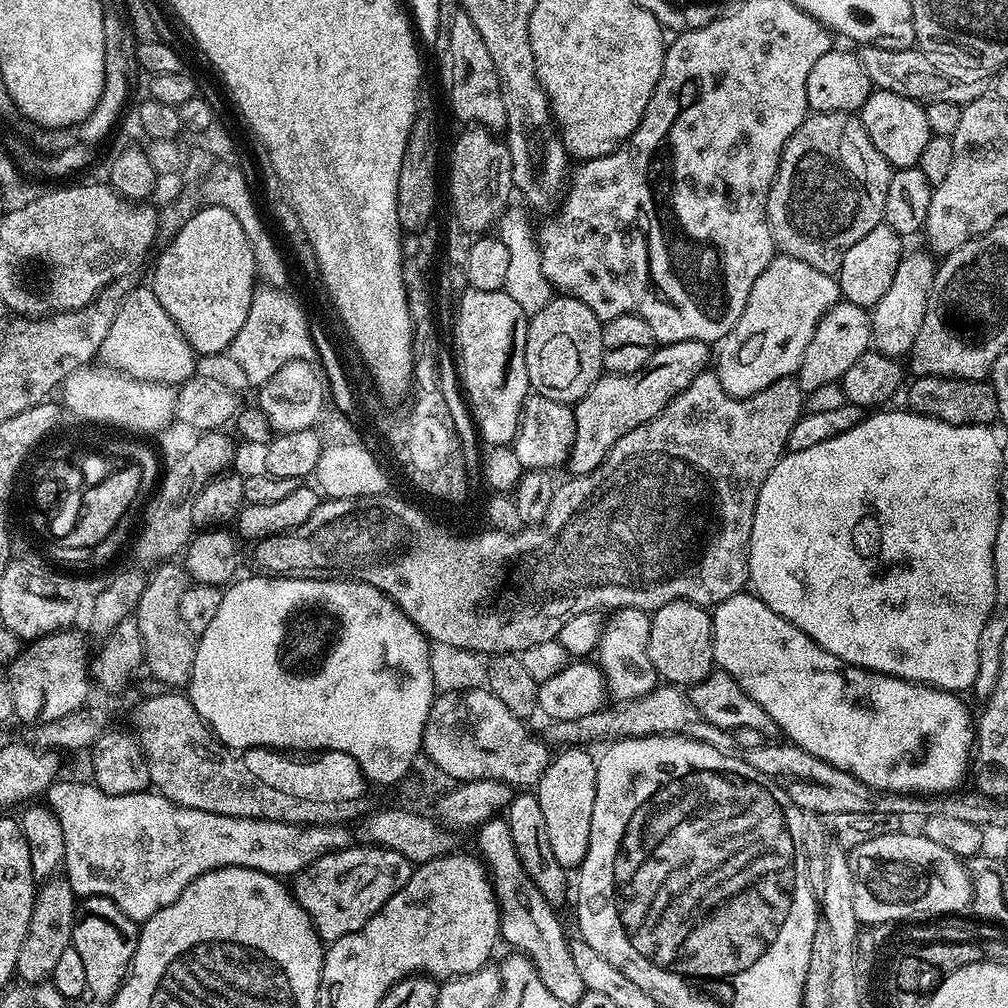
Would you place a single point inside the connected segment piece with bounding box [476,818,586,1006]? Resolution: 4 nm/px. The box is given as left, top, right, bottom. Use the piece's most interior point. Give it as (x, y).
(529, 922)

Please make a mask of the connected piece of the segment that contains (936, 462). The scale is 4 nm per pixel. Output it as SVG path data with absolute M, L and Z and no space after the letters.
M888 410L865 415L853 429L808 450L789 451L781 456L774 470L770 470L758 494L748 543L750 588L774 610L774 614L786 618L786 622L805 632L815 644L822 646L822 650L834 654L845 664L960 694L963 688L971 689L976 683L978 638L982 638L982 626L986 626L994 606L996 583L992 555L1000 525L1000 440L991 432L991 427L983 424L954 426L929 416L919 416L911 410L884 411Z

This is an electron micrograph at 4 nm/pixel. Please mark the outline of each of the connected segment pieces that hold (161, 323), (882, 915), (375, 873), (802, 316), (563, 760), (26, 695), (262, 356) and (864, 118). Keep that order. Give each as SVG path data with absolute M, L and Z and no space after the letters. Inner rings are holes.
M136 286L120 303L113 325L98 353L109 369L134 380L145 380L155 384L181 386L196 375L197 353L186 342L178 326L162 310L162 302L152 293L151 287Z
M899 830L884 833L870 838L848 852L850 874L854 874L854 914L860 919L861 925L893 922L920 922L925 918L947 917L949 914L960 914L969 907L972 901L972 883L961 857L950 854L943 846L930 842L923 834L916 836L912 832Z
M353 846L326 854L294 877L296 900L312 919L321 941L331 942L362 930L362 926L366 926L366 922L370 922L370 918L374 918L412 876L414 865L402 854L389 848L367 847Z
M773 256L770 266L758 274L758 282L750 286L750 298L746 298L746 306L738 322L718 341L717 348L720 349L714 352L714 371L722 390L731 396L743 398L766 390L766 386L774 382L795 377L800 369L802 354L806 352L806 346L816 329L816 322L841 300L840 285L829 273L814 270L814 266L806 266L806 262L798 262L798 258L793 256Z
M568 746L555 757L548 769L542 774L534 791L542 815L546 817L546 835L558 858L558 866L566 870L579 869L586 858L590 846L590 818L594 814L594 794L596 793L596 760L591 751L580 746Z
M76 630L52 632L49 636L38 636L21 651L20 655L7 665L6 675L10 682L10 698L14 698L14 716L18 721L35 726L54 722L65 714L85 707L90 688L90 652L84 649L84 640Z
M257 287L252 293L250 314L242 322L242 330L234 334L230 349L234 362L243 370L249 385L259 386L267 382L287 361L311 361L316 356L312 345L309 317L304 316L300 304L292 296L287 296L280 288Z
M873 90L861 106L859 113L866 134L870 134L870 142L886 158L893 169L915 168L929 139L933 137L927 124L927 114L923 103L906 98L902 94Z

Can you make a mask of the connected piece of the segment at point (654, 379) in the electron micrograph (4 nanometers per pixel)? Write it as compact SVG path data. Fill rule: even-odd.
M683 340L657 347L651 358L637 372L625 376L601 375L594 387L574 405L576 429L570 457L572 476L585 476L608 457L608 451L646 422L650 422L675 398L682 394L710 364L707 340Z

